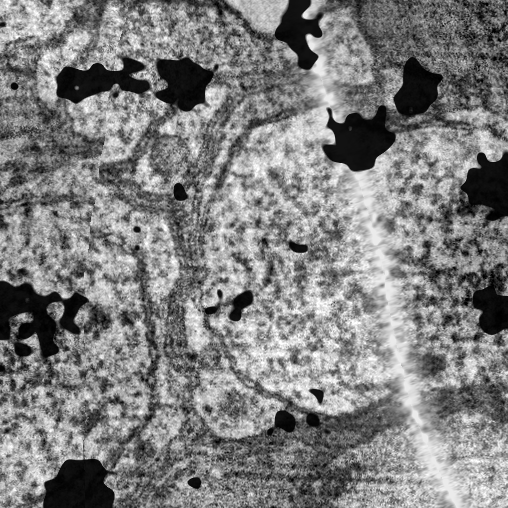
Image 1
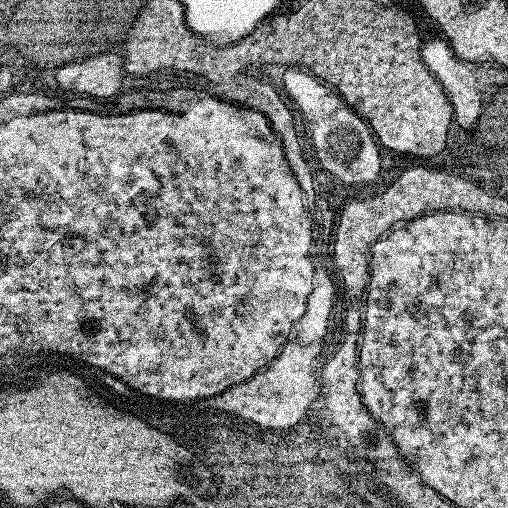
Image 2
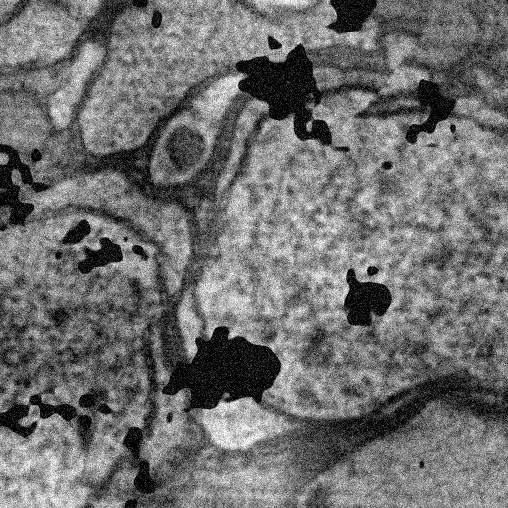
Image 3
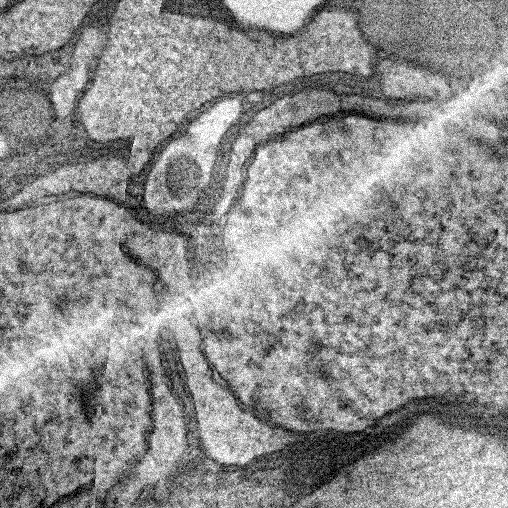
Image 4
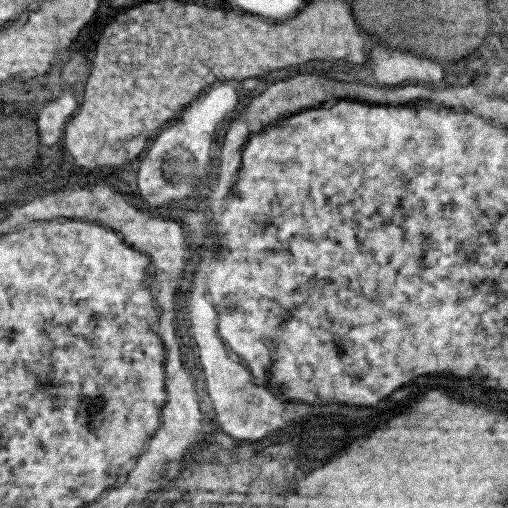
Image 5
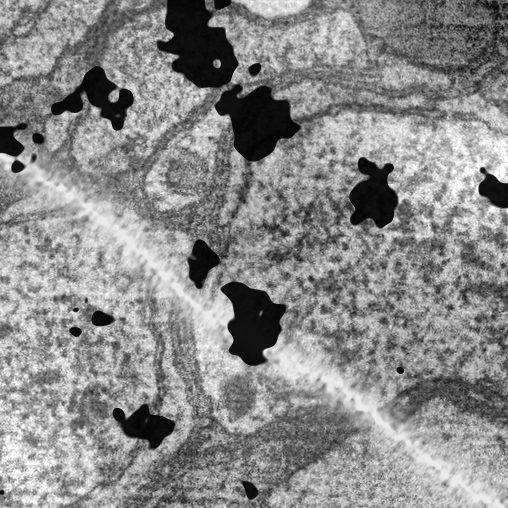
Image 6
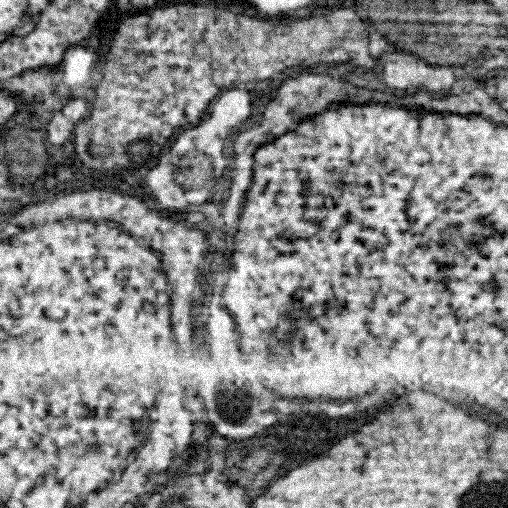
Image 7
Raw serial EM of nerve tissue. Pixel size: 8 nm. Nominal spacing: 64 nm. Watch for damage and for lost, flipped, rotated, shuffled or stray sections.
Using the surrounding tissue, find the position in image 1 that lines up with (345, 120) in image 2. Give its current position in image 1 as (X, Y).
(168, 133)

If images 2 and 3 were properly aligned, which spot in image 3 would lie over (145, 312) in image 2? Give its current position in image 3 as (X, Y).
(363, 334)

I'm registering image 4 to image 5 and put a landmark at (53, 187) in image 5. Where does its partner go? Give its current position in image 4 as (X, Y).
(65, 161)

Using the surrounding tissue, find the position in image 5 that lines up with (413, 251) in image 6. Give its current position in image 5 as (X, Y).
(406, 246)

